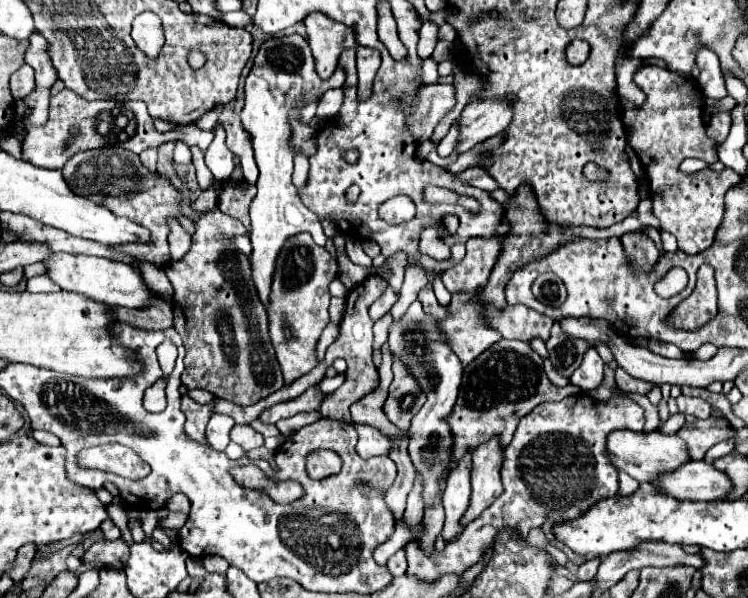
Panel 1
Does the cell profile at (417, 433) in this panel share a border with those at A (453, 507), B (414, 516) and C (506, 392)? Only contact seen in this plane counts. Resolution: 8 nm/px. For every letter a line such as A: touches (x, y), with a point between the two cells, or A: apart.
A: touches (443, 486)
B: touches (421, 495)
C: touches (448, 416)

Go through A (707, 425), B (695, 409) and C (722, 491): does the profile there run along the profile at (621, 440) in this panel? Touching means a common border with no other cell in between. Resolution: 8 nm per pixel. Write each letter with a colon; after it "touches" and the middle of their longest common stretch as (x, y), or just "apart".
A: touches (685, 444)
B: apart
C: touches (672, 472)

